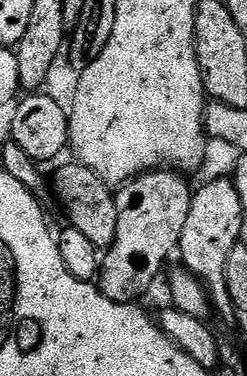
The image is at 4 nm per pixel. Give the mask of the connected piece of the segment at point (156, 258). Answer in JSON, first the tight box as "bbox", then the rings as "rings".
{"bbox":[98,170,193,304],"rings":[[[153,170],[129,180],[115,193],[118,214],[118,234],[111,248],[103,253],[98,287],[100,293],[119,304],[135,304],[143,301],[143,296],[152,288],[152,283],[160,276],[164,263],[179,249],[182,230],[190,214],[193,189],[183,175],[175,170]]]}

